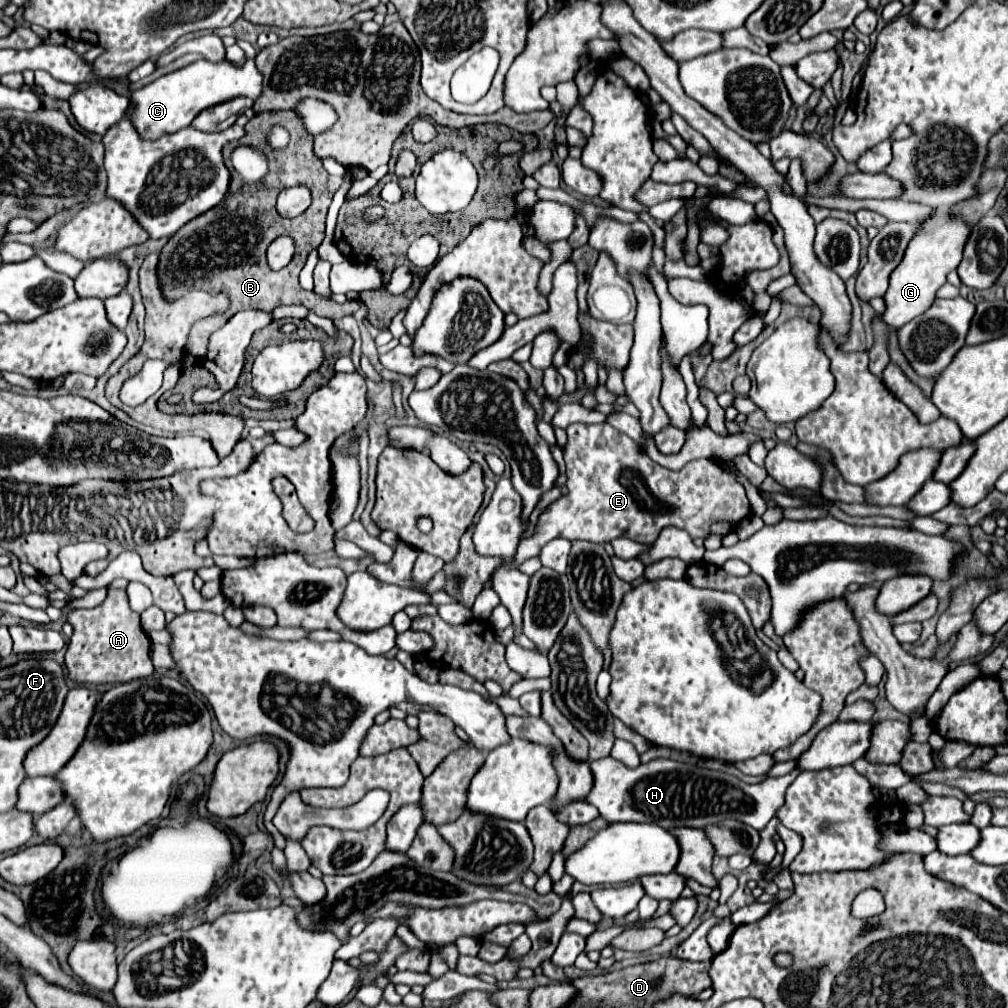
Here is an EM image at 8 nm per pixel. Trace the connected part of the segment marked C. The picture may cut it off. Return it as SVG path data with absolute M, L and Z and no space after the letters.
M197 59L191 65L167 73L157 81L133 91L133 125L141 137L157 139L165 133L189 127L203 109L217 103L225 103L235 97L249 97L255 101L261 95L261 81L263 77L257 71L253 59L245 59L243 65L235 65L227 59L221 59L217 63L209 59Z

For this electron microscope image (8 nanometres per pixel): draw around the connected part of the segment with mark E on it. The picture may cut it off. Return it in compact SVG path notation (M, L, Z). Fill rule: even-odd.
M573 423L567 427L567 447L563 449L565 465L567 465L567 493L551 503L547 511L539 517L537 533L525 541L519 543L517 555L513 563L507 563L511 567L519 567L525 559L537 557L541 547L555 539L585 539L595 543L605 543L617 537L629 537L637 543L651 545L663 527L675 525L685 529L691 537L709 537L709 535L727 535L731 533L743 517L751 513L749 499L745 495L743 485L737 483L737 479L727 473L717 461L711 459L697 459L687 463L681 471L669 471L649 459L649 455L643 455L637 451L637 443L627 437L625 433L613 429L609 423L597 423L597 425L585 425L585 423ZM669 479L669 489L665 491L663 481Z

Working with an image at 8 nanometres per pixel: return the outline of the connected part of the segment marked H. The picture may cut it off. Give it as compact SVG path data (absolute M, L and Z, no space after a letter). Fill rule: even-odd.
M605 757L599 761L589 761L589 769L593 771L593 787L585 801L597 807L607 823L643 821L661 825L665 829L701 829L723 819L737 819L757 831L761 831L775 817L777 807L785 803L787 787L801 773L793 769L783 777L769 777L763 783L749 785L733 775L699 769L697 765L685 765L671 759L653 759L647 765L629 769L623 763L617 763L613 757Z

